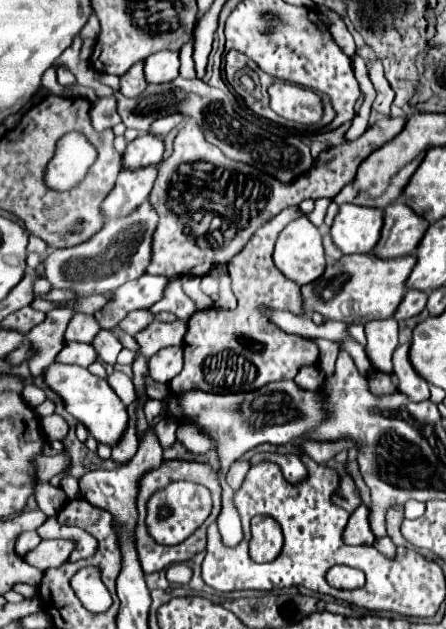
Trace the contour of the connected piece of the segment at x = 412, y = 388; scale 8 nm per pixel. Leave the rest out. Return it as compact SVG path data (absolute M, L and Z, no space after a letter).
M410 343L398 345L394 351L394 357L392 357L392 363L394 363L394 373L400 379L398 391L406 393L410 397L410 401L418 403L418 401L430 399L430 391L428 391L428 383L414 371L408 351L410 351Z

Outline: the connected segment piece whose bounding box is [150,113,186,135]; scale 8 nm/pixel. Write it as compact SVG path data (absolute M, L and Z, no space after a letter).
M174 113L174 115L170 115L170 117L162 117L162 119L158 119L158 121L152 123L150 133L166 135L166 133L170 133L176 125L180 125L180 121L182 121L184 117L186 117L186 115L182 115L182 113Z

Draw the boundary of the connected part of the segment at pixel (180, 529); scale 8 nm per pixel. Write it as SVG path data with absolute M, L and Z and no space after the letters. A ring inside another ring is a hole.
M174 481L174 483L166 485L162 491L156 491L154 495L150 495L150 499L146 503L148 535L152 535L154 541L160 545L178 545L184 539L188 539L204 523L204 519L210 515L210 509L212 509L212 497L206 487L190 483L190 481ZM160 505L168 505L172 509L172 515L168 519L158 517Z

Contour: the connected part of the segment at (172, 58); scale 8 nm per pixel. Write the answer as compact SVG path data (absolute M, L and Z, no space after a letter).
M158 51L146 59L144 75L148 83L170 83L178 77L178 51Z

